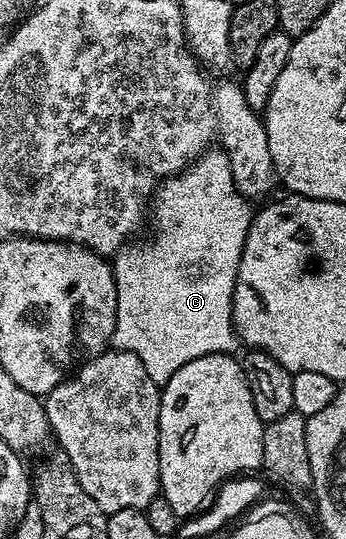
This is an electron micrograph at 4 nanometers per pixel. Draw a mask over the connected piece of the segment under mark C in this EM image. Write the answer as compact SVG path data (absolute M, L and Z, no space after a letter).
M210 148L192 166L186 166L180 174L166 178L157 187L151 199L151 222L153 218L157 229L153 239L126 244L112 255L117 285L112 345L139 356L153 382L165 383L183 364L191 364L191 360L199 360L199 356L233 354L239 346L239 335L233 324L233 293L239 260L255 213L254 207L249 206L252 206L250 199L237 193L229 157L220 148Z

